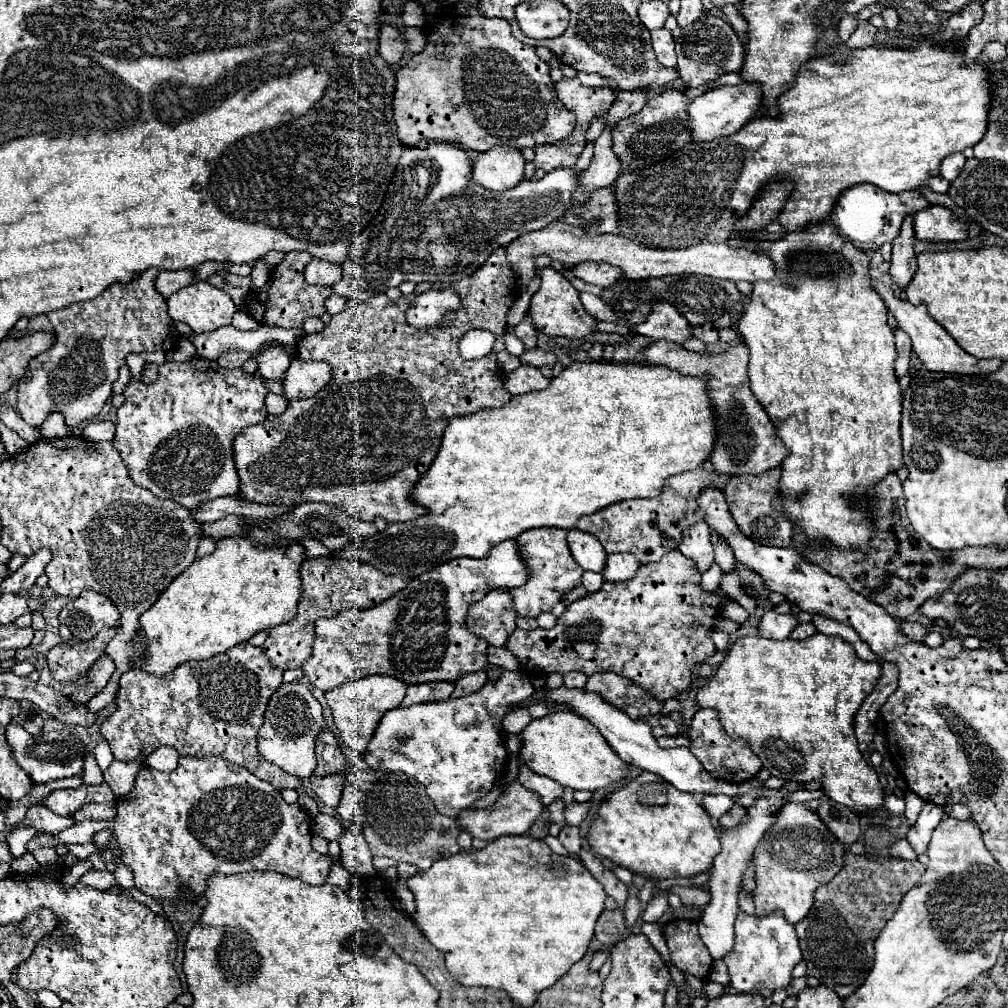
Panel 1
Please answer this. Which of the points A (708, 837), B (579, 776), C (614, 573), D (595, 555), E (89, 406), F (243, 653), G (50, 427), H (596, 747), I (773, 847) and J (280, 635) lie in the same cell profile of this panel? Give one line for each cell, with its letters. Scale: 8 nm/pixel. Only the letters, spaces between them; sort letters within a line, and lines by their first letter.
A
B H
C
D
E
F
G
I
J

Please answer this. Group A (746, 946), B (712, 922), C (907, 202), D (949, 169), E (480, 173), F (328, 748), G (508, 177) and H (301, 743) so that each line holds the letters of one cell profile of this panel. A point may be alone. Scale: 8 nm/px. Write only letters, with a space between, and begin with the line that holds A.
A
B
C
D
E G
F
H

